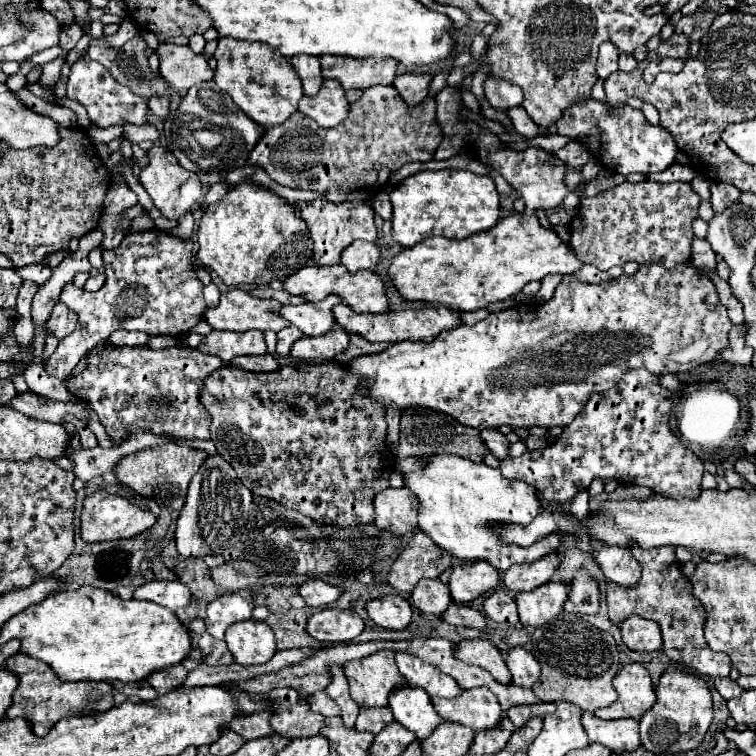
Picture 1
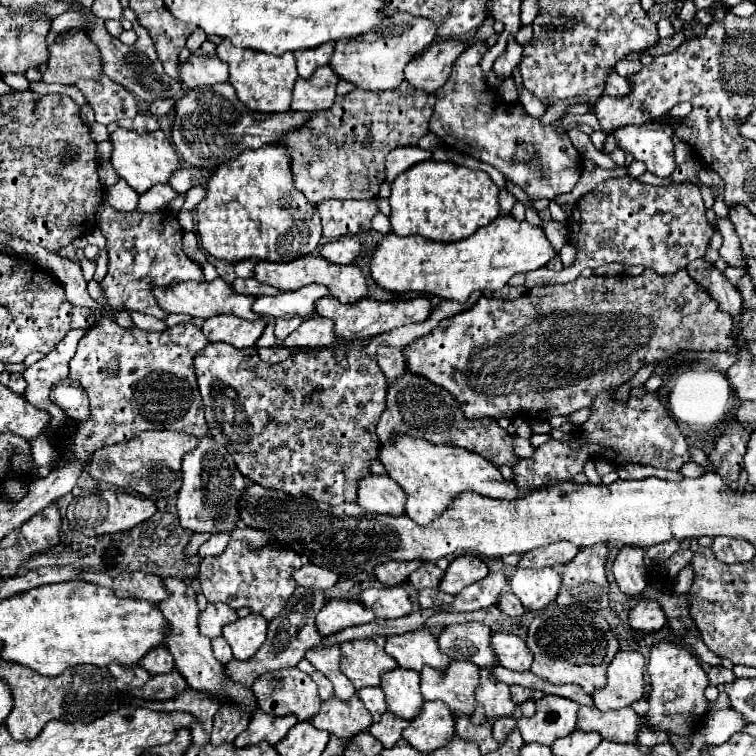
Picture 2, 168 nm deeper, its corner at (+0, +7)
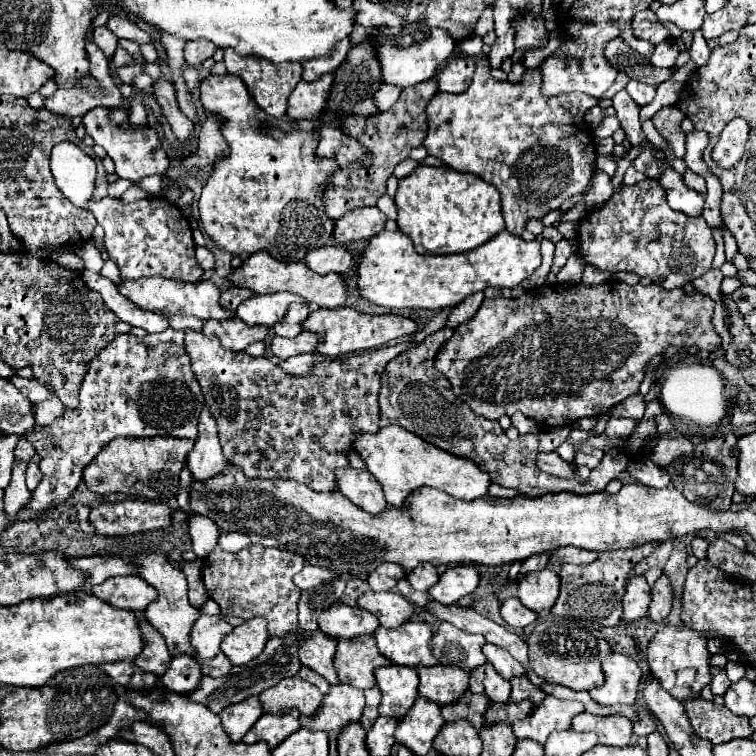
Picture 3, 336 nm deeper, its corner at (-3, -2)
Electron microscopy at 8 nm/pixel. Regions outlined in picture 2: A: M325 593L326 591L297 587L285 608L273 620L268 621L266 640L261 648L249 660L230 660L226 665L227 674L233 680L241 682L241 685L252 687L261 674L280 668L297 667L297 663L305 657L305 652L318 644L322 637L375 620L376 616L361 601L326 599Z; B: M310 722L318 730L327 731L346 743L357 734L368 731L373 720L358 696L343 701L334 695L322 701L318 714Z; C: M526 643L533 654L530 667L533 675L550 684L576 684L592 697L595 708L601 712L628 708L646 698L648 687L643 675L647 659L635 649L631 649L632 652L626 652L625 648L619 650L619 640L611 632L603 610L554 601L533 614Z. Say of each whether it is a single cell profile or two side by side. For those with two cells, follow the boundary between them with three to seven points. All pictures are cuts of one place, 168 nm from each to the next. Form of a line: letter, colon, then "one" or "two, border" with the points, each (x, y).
A: two, border (326, 599), (314, 620), (316, 630), (322, 636)
B: one
C: two, border (619, 650), (606, 668), (606, 683), (603, 687), (594, 691), (591, 694), (592, 696)

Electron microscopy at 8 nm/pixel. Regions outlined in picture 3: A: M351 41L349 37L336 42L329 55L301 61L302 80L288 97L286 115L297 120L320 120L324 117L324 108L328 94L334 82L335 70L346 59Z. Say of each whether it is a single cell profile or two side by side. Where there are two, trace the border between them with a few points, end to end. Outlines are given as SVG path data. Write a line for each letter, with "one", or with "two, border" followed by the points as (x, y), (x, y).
A: two, border (332, 74), (326, 73), (311, 81), (302, 80)

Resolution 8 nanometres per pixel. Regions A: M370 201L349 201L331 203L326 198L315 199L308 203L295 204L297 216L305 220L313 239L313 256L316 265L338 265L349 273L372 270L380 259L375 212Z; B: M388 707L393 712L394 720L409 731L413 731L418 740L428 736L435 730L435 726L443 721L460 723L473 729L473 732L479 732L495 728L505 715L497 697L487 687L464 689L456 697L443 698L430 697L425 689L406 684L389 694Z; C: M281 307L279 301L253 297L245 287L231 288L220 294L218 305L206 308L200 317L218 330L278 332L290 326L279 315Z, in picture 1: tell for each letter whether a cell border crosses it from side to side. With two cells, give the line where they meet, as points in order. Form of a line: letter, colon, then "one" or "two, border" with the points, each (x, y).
A: two, border (375, 242), (356, 239), (340, 253), (340, 263)
B: two, border (430, 697), (430, 703), (444, 720)
C: one

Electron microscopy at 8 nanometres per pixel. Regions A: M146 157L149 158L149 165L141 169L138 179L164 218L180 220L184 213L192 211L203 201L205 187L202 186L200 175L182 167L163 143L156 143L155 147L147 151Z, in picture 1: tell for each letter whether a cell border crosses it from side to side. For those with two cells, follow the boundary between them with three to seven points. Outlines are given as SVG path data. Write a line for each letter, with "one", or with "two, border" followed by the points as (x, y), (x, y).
A: one

